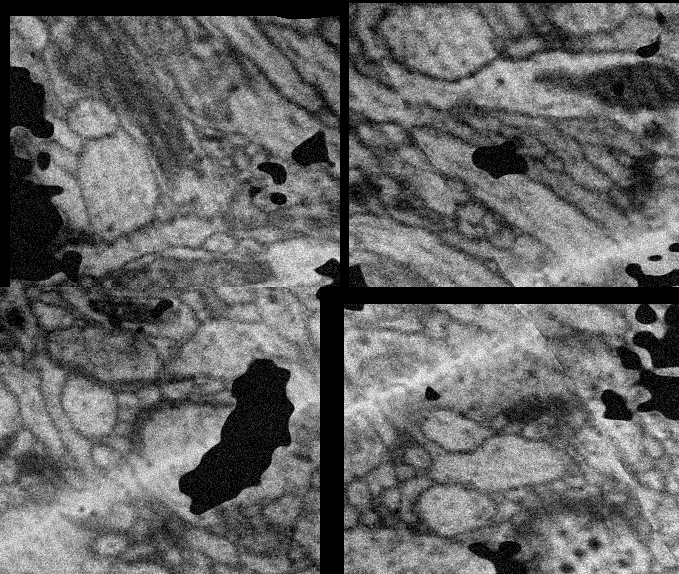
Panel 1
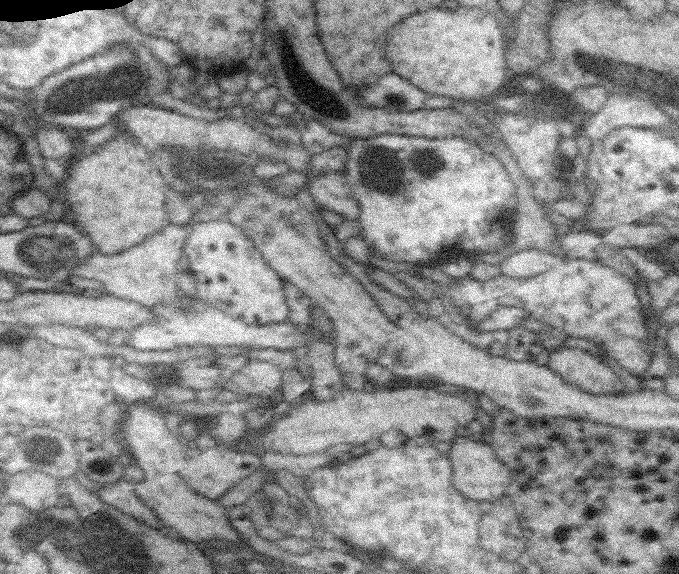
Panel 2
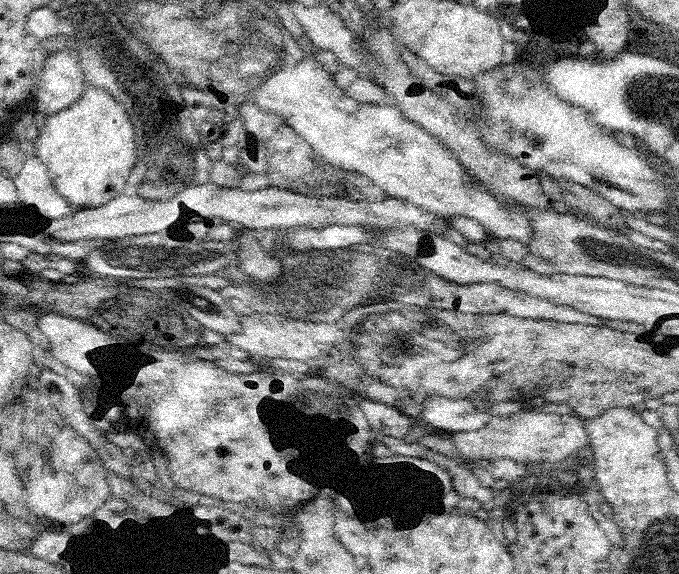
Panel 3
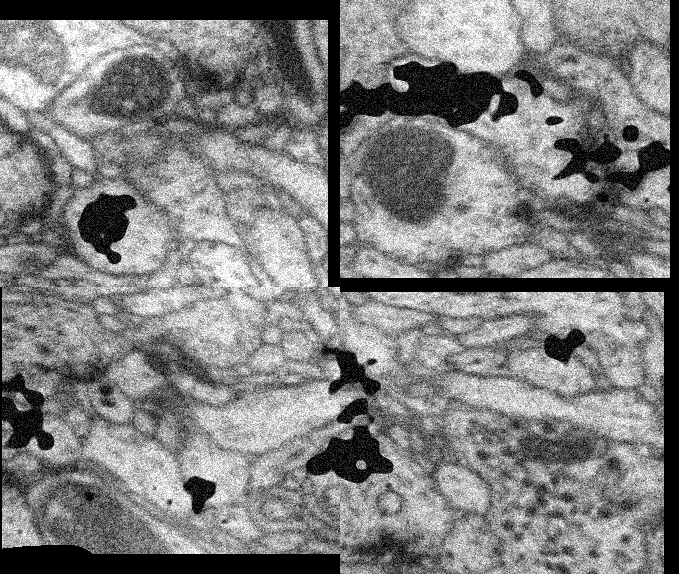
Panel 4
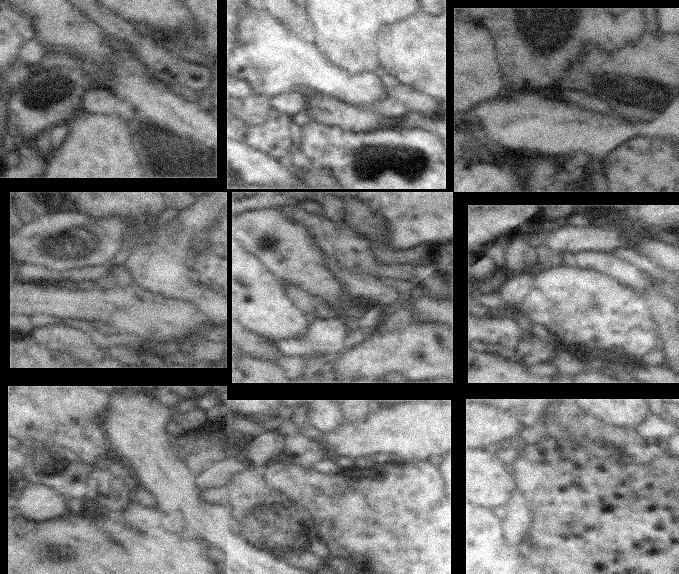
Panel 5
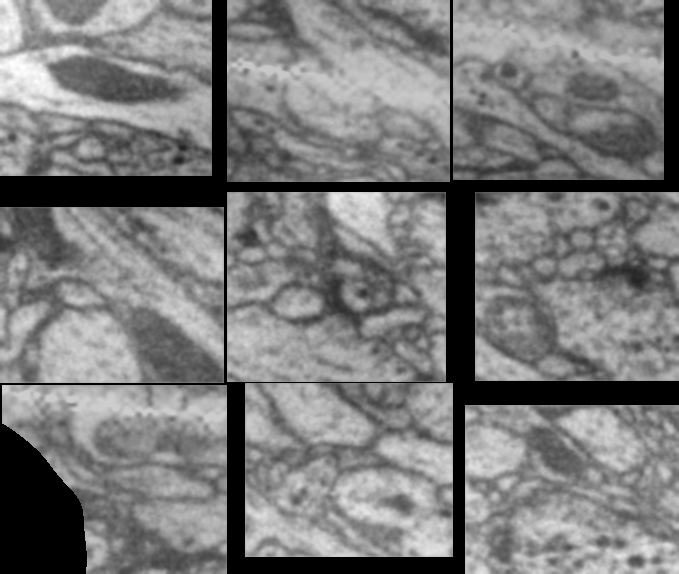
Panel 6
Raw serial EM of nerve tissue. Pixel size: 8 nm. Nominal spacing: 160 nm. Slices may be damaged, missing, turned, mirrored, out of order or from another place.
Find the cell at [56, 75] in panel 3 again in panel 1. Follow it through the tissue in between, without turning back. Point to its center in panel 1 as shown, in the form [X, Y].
[93, 119]

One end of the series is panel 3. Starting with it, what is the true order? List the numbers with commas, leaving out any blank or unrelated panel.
3, 1, 6, 5, 2, 4

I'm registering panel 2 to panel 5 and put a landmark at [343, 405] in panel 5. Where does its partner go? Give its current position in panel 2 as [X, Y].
[342, 394]

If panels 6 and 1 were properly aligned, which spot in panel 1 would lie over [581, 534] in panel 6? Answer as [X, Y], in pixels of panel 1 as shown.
[587, 527]

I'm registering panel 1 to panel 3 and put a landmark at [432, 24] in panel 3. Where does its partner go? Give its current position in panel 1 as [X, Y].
[416, 26]

